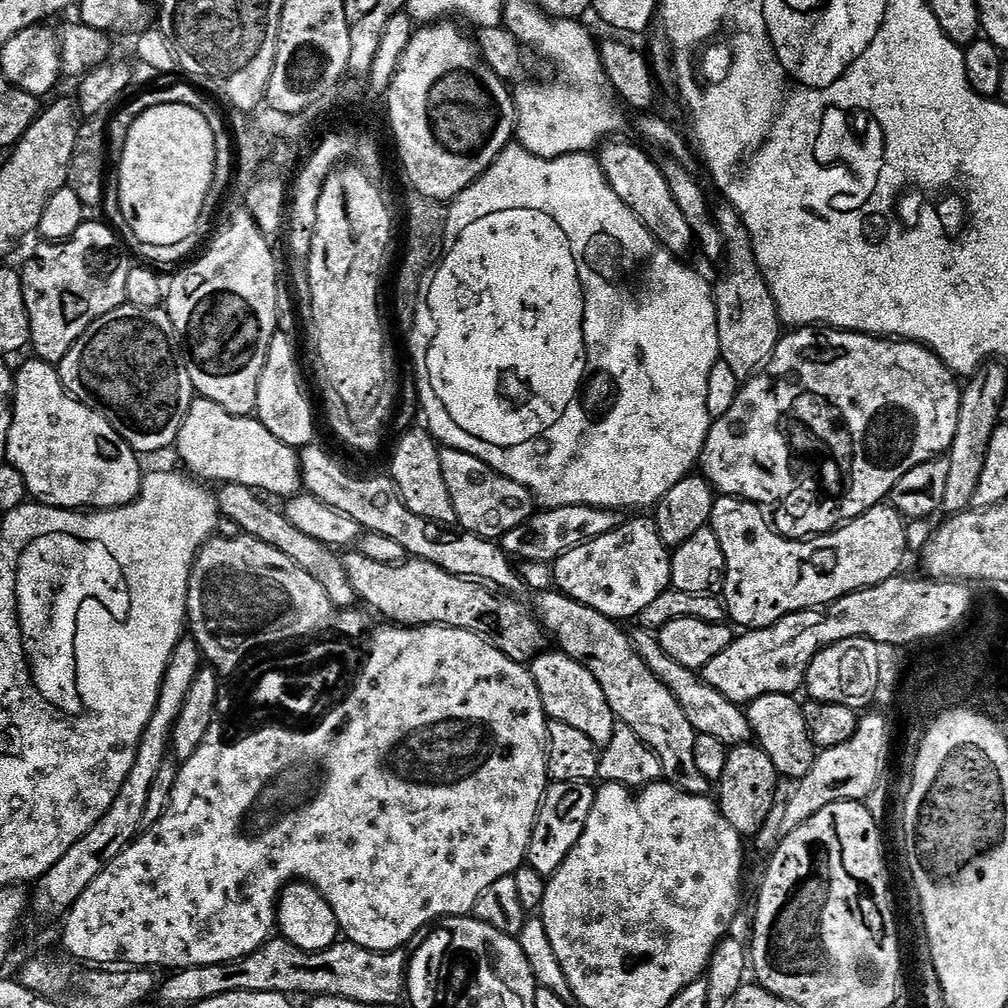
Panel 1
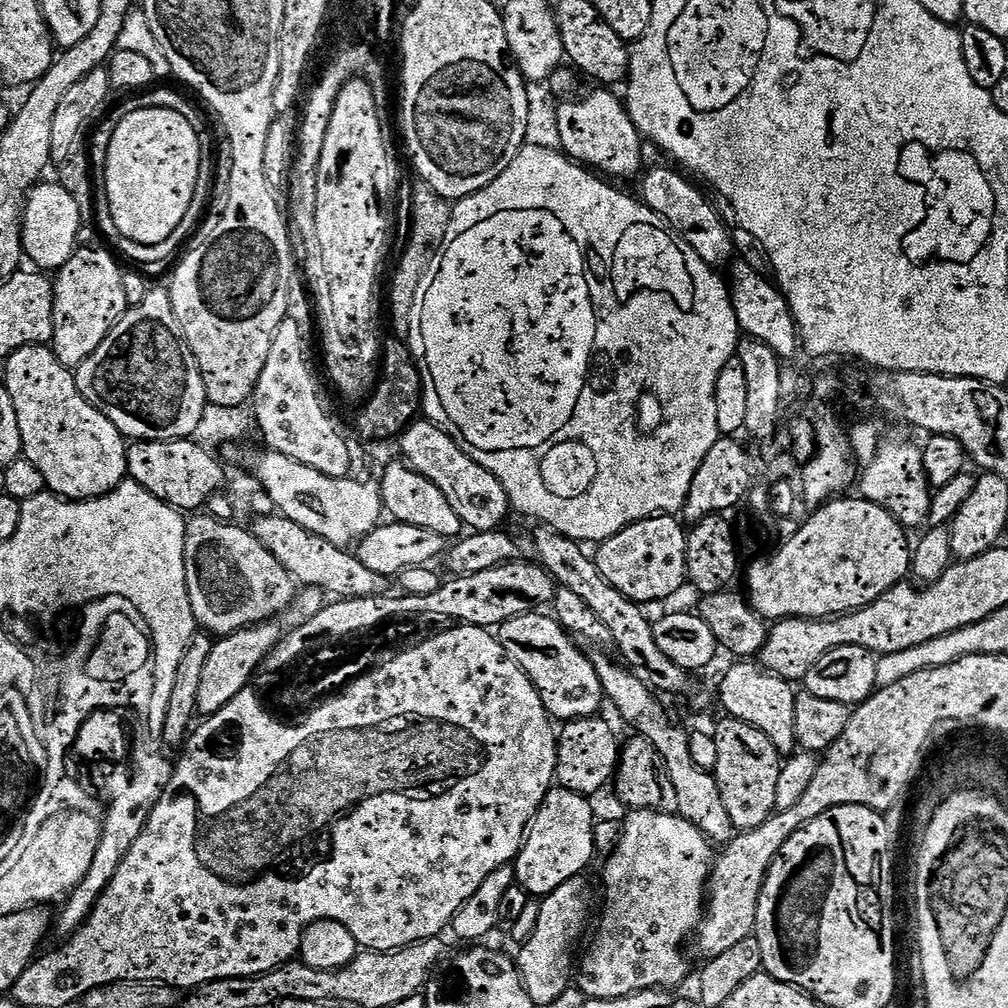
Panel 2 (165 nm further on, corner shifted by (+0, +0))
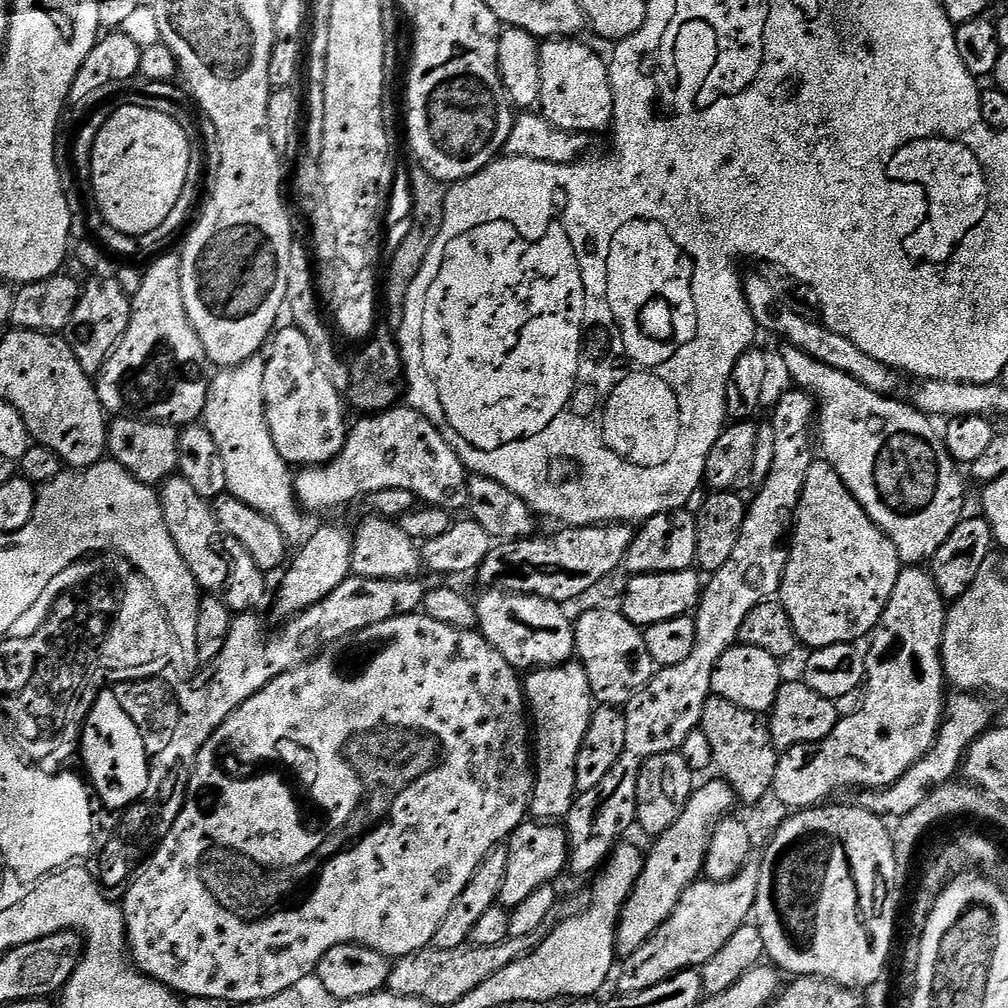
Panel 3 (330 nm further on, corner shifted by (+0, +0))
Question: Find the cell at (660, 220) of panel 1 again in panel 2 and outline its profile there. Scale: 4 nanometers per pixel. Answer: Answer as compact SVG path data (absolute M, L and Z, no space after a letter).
M596 90L589 96L584 96L581 100L568 98L556 112L556 132L560 135L559 147L565 156L571 158L577 165L597 168L600 172L605 172L608 176L617 176L620 180L628 180L639 177L644 164L644 148L640 145L641 129L631 112L628 111L625 101L615 96L612 90Z

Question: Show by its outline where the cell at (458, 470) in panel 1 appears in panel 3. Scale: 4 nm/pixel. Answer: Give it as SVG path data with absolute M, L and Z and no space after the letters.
M397 406L388 412L377 412L375 414L365 415L360 418L357 424L351 425L348 438L344 441L344 449L340 452L340 455L335 460L329 462L329 464L321 464L319 466L304 466L295 473L294 483L296 486L296 499L301 509L307 510L309 513L312 512L324 512L327 508L340 508L343 504L348 504L351 500L356 500L359 496L367 497L373 492L382 490L408 490L412 491L417 501L423 502L425 505L433 508L446 508L449 512L456 514L458 510L467 509L468 507L468 477L470 473L464 466L464 461L461 460L459 453L452 449L446 442L444 435L438 431L435 425L431 424L421 413L416 412L409 406Z

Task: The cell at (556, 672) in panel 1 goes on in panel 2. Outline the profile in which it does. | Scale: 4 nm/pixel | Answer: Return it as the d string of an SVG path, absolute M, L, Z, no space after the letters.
M529 610L501 624L498 628L500 645L528 675L553 721L567 722L597 715L601 711L599 708L605 707L606 697L591 659L586 652L584 656L559 619L551 615L539 616L536 612L539 611Z

